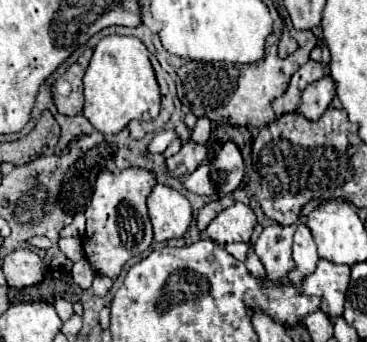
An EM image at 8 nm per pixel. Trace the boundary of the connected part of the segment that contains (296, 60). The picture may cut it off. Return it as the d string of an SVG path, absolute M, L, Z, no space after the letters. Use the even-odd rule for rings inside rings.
M298 30L296 32L298 50L290 54L288 58L280 60L276 50L276 38L270 36L266 42L266 54L264 60L258 60L254 64L238 66L230 62L186 62L178 70L176 90L182 104L196 110L200 116L218 122L218 124L232 124L232 126L264 126L274 122L274 110L272 102L286 92L290 76L310 60L310 50L316 46L316 38L310 30ZM230 78L234 80L234 92L230 96Z

